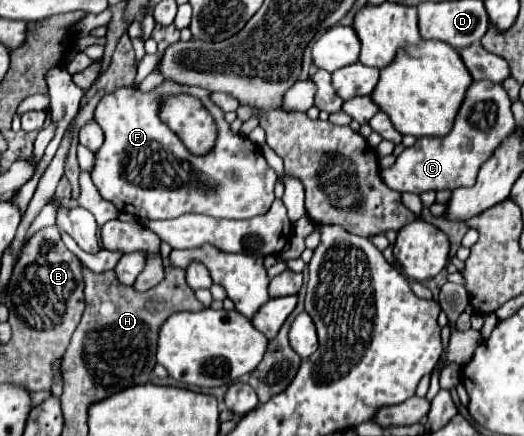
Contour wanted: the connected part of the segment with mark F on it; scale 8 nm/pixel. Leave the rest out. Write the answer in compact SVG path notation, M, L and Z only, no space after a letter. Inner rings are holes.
M169 79L155 89L157 93L145 93L139 87L119 87L99 101L93 119L103 129L105 141L95 153L91 181L101 197L123 213L151 219L175 219L183 213L203 213L219 219L249 219L267 213L275 199L273 187L277 183L277 173L267 165L261 149L251 139L231 131L225 113L211 101L211 91ZM167 91L187 91L211 109L219 125L219 143L211 155L187 155L179 137L165 123L159 123L155 99L167 95Z

